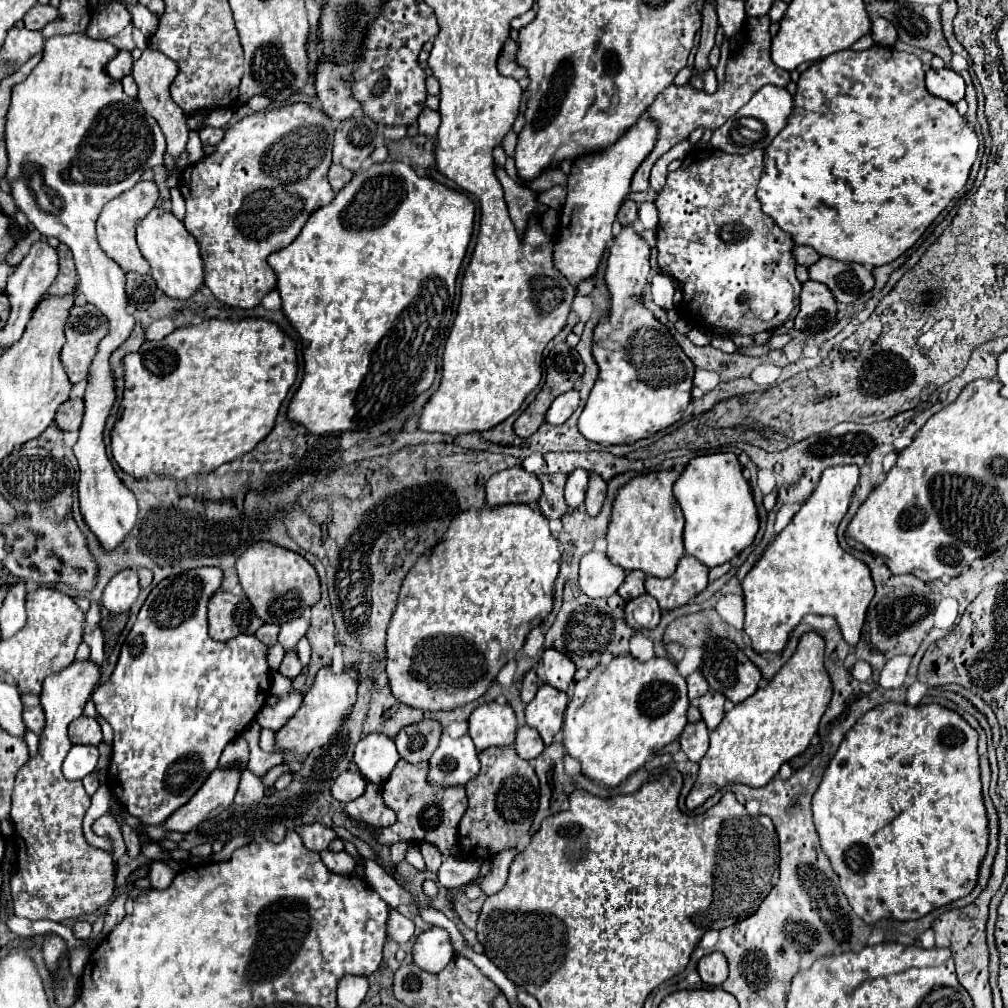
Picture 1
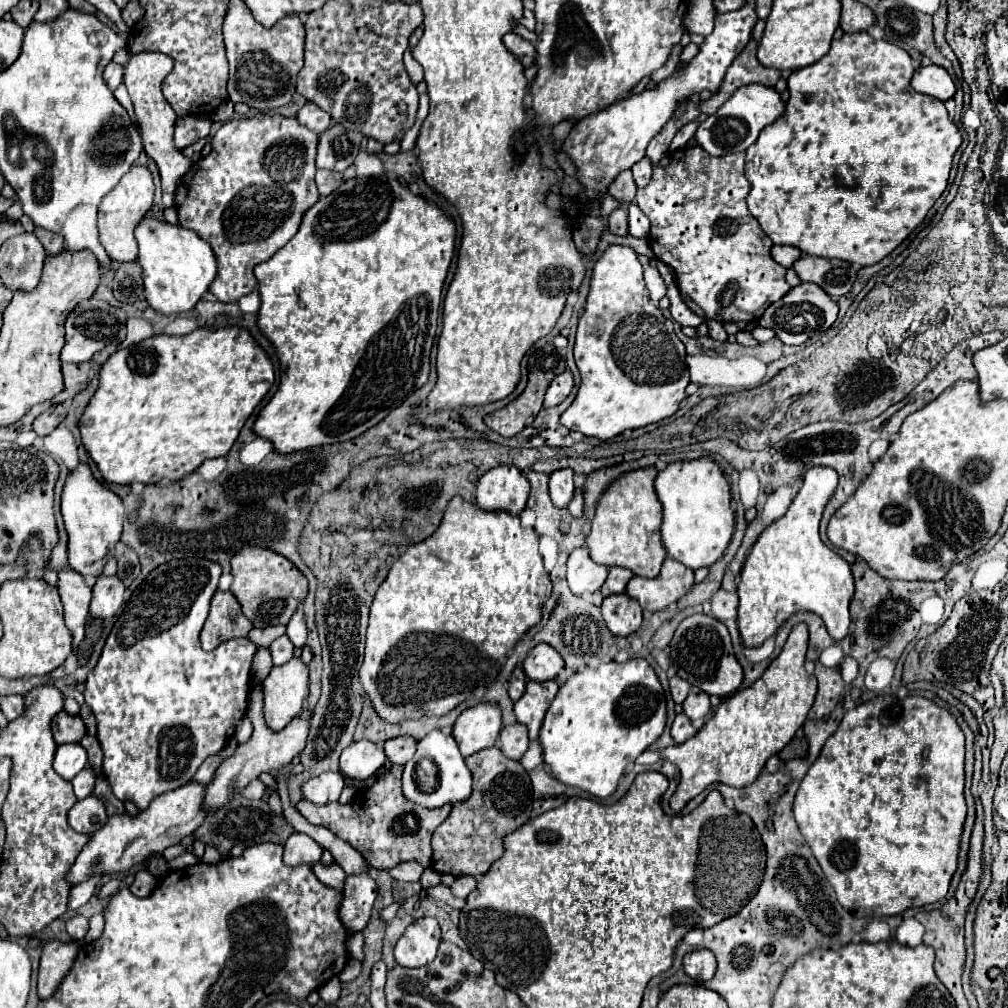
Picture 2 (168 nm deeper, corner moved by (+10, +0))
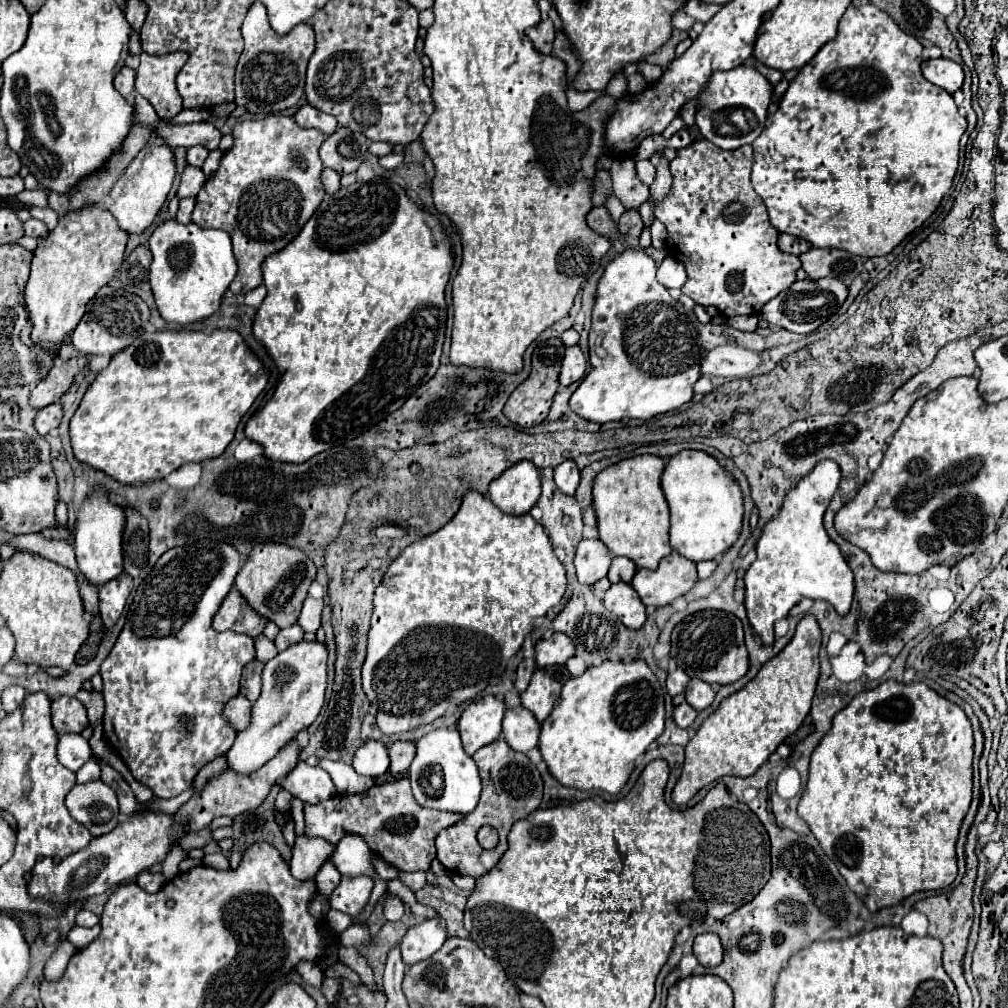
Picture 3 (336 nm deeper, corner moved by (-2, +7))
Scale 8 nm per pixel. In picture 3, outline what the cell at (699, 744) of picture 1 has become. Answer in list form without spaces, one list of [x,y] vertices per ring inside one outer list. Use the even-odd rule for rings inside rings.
[[[682,703],[682,705],[678,705],[676,711],[674,711],[674,721],[676,721],[678,727],[686,729],[686,727],[690,727],[690,725],[694,723],[696,715],[698,715],[698,711],[694,711],[694,707],[690,707],[688,703]]]

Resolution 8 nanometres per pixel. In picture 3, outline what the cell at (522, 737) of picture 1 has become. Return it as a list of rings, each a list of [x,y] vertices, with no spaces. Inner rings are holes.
[[[514,707],[506,711],[502,721],[502,733],[514,751],[528,753],[530,749],[538,747],[538,731],[540,725],[528,709]]]

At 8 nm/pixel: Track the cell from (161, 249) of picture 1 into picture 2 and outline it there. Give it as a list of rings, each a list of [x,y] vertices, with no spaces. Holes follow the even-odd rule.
[[[144,218],[136,226],[136,240],[140,250],[138,262],[144,268],[144,296],[150,308],[160,314],[180,314],[194,310],[196,302],[208,292],[218,274],[218,262],[212,246],[196,232],[182,226],[170,226],[168,222],[156,218]]]

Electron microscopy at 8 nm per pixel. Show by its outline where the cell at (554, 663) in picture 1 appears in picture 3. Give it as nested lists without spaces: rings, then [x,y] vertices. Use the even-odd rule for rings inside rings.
[[[552,633],[550,639],[536,643],[536,665],[540,669],[550,665],[564,665],[570,657],[574,657],[574,643],[562,633]]]

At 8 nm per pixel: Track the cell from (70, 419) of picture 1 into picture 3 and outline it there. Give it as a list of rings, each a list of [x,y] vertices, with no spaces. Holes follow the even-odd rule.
[[[52,403],[50,407],[44,407],[38,411],[36,415],[36,431],[40,435],[46,435],[48,431],[52,431],[54,427],[60,425],[62,421],[62,415],[64,415],[64,409],[62,409],[62,403]]]

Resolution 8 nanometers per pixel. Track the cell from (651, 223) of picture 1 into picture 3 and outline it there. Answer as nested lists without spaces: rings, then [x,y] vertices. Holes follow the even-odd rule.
[[[654,219],[654,223],[650,225],[650,235],[652,235],[652,247],[662,249],[664,247],[664,239],[666,239],[666,229],[658,219]]]

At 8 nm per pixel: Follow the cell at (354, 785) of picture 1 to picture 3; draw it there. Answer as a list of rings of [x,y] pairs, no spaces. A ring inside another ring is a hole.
[[[298,761],[280,785],[304,803],[320,803],[336,795],[330,775],[320,767],[306,765],[304,761]]]

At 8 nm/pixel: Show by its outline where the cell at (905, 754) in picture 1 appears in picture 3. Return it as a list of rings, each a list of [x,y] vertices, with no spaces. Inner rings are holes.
[[[888,679],[880,683],[872,691],[864,691],[856,695],[846,709],[842,709],[832,723],[832,729],[824,735],[822,743],[814,749],[812,761],[810,761],[810,779],[808,785],[800,797],[798,803],[798,815],[808,823],[810,831],[818,839],[822,851],[836,863],[840,875],[846,879],[848,887],[864,899],[870,911],[880,911],[884,907],[898,905],[906,897],[918,891],[936,891],[950,887],[958,875],[958,865],[956,865],[956,841],[960,833],[960,825],[970,809],[972,801],[972,725],[962,711],[962,707],[954,705],[952,701],[944,699],[938,695],[934,689],[930,689],[924,683],[912,683],[904,685],[894,679]]]

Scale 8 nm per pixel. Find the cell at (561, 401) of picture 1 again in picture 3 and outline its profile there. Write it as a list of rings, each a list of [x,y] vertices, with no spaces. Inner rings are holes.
[[[568,347],[564,361],[562,361],[562,371],[560,371],[560,385],[568,387],[574,381],[580,381],[586,373],[586,359],[578,347]]]

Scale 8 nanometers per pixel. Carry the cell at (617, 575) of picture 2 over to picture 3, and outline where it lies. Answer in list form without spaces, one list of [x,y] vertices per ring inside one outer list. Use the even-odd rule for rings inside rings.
[[[614,557],[610,571],[608,571],[608,579],[610,583],[630,583],[630,579],[636,575],[636,567],[634,563],[630,563],[630,559],[626,557]]]

